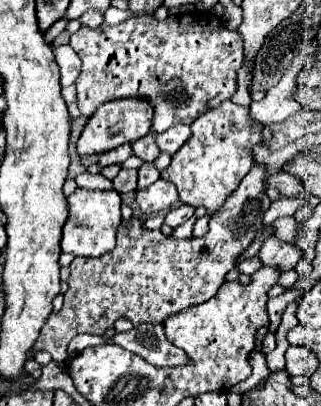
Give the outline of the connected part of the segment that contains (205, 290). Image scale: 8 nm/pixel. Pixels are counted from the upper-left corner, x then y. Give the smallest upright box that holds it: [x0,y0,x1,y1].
[33,165,271,361]

